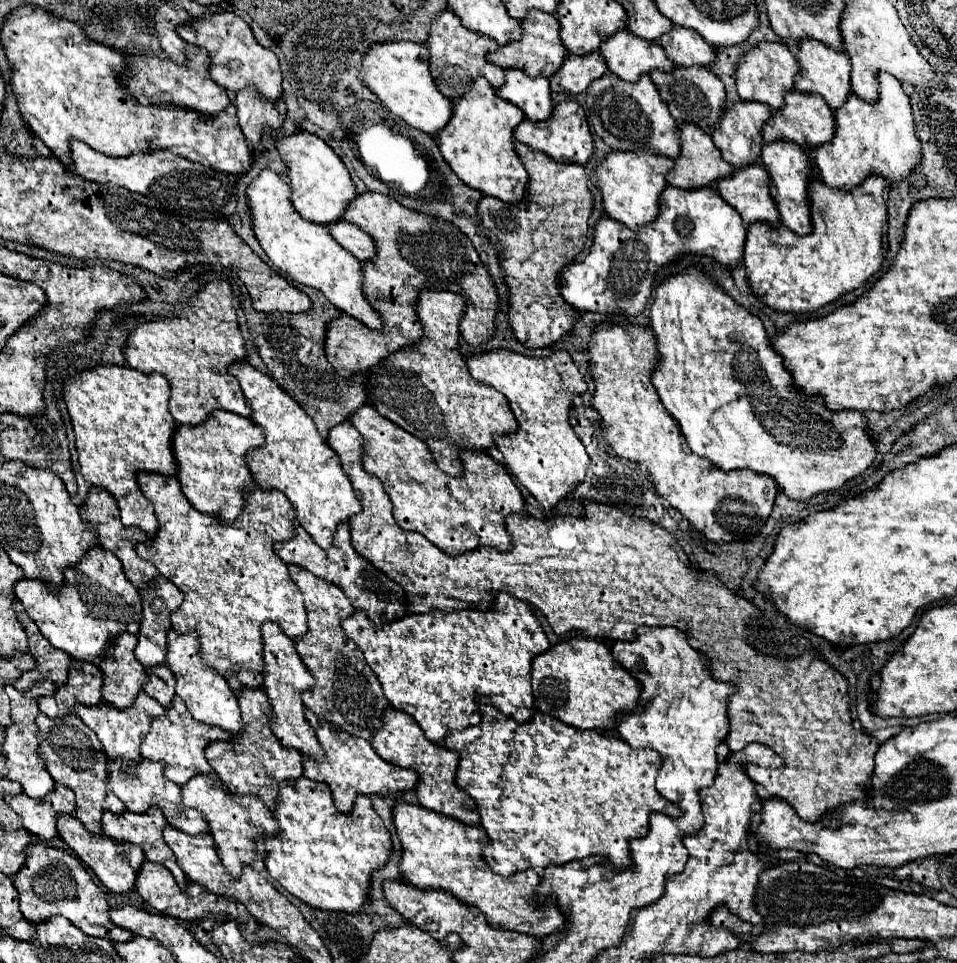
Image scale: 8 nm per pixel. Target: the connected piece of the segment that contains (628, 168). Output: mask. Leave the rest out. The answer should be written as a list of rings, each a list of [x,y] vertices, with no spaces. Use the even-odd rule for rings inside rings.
[[[612,151],[594,171],[594,179],[602,191],[602,203],[606,207],[606,215],[614,221],[630,229],[640,229],[656,219],[660,211],[660,195],[668,187],[666,175],[674,167],[670,157],[654,155],[654,153],[626,153]]]

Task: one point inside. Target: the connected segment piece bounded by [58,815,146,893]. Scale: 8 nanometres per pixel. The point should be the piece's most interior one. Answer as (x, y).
(116, 865)

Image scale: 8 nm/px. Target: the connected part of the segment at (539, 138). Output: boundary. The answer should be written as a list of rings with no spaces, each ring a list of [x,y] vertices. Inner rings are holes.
[[[564,101],[558,103],[554,109],[554,117],[550,121],[524,121],[516,129],[516,139],[522,141],[524,145],[538,149],[546,155],[550,155],[558,163],[578,163],[586,165],[590,157],[594,155],[594,139],[590,135],[588,123],[586,123],[586,113],[576,101]]]

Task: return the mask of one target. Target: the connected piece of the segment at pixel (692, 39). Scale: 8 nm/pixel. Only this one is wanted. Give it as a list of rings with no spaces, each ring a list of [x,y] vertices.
[[[674,27],[672,33],[660,39],[660,45],[666,49],[666,55],[674,61],[676,67],[714,67],[716,51],[712,45],[702,41],[692,29]]]

